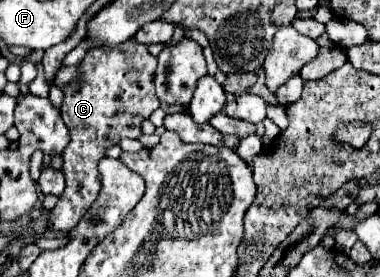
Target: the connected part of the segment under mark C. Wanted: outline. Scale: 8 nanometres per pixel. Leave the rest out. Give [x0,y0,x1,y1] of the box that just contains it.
[49,40,161,232]

